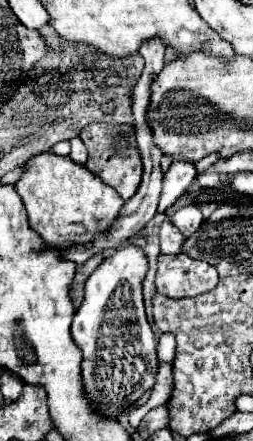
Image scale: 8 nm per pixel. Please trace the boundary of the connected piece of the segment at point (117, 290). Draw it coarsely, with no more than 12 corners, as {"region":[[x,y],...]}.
{"region":[[127,244],[85,282],[73,340],[95,410],[119,418],[157,374],[149,260]]}

